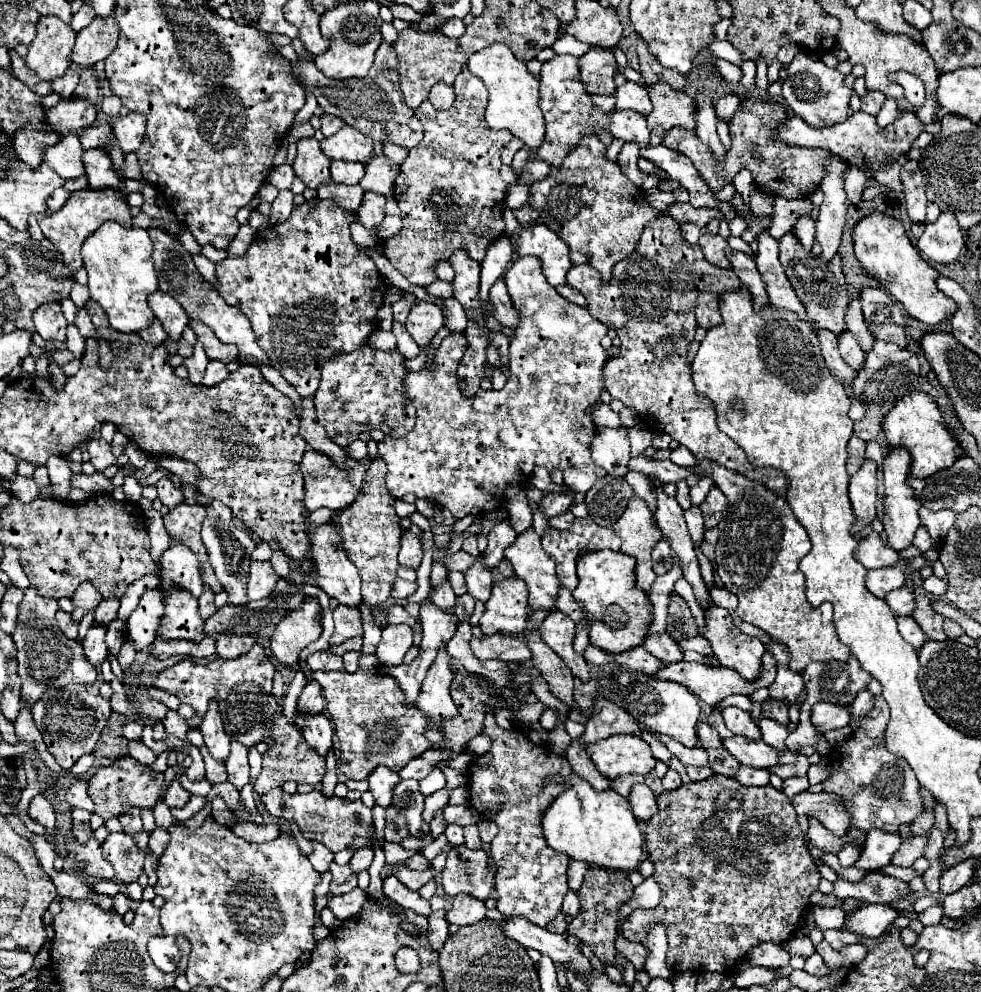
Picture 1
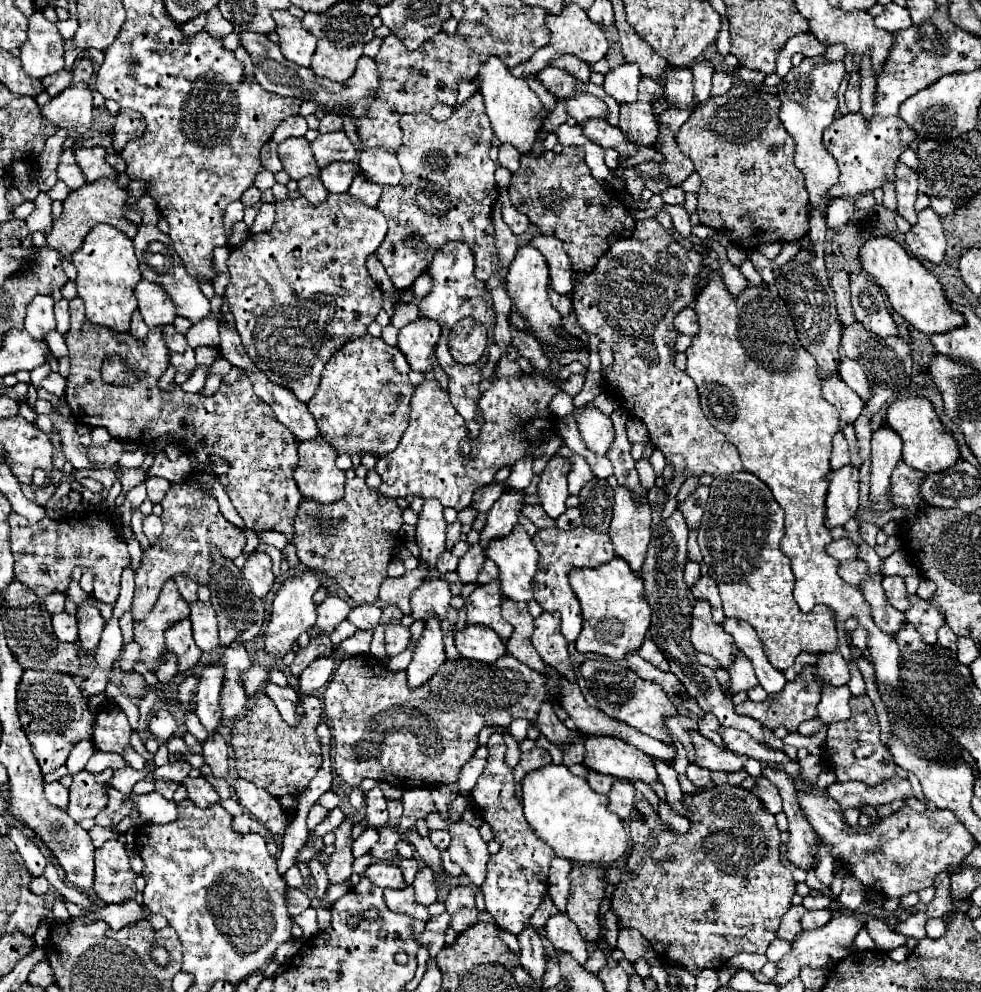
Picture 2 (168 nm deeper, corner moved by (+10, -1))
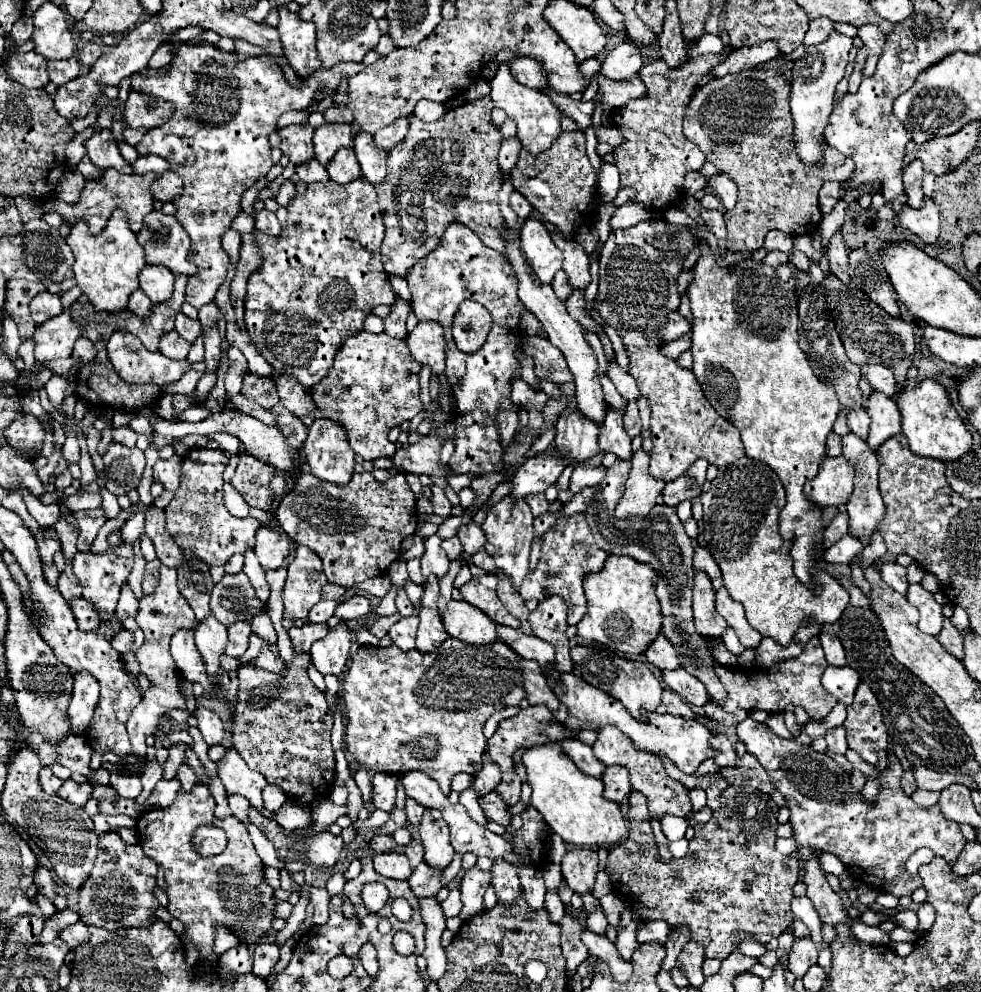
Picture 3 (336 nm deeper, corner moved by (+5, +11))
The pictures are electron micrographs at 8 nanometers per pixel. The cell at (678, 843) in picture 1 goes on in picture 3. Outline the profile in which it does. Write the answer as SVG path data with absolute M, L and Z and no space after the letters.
M728 786L722 794L722 806L712 814L704 826L696 826L696 834L690 840L690 850L682 858L660 862L658 846L649 819L646 797L636 790L630 792L629 808L626 814L629 823L628 840L618 844L608 854L606 872L610 874L614 892L632 900L642 912L634 912L640 920L664 920L672 928L686 926L690 940L702 944L706 958L724 960L734 952L742 938L754 936L766 944L770 938L778 938L786 928L792 926L790 900L792 886L798 882L798 858L782 856L776 852L776 826L778 826L778 804L770 794L758 792L750 786Z

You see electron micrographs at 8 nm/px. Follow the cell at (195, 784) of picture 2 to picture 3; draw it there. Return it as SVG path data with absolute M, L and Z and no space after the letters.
M182 764L182 766L178 768L178 776L176 776L176 778L180 780L182 790L186 790L186 792L190 792L190 788L194 788L196 782L198 782L198 776L196 776L194 768L190 768L188 764Z

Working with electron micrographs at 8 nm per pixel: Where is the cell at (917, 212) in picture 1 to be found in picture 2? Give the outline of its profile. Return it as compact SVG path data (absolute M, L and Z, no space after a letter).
M897 164L897 180L895 180L895 192L897 192L897 214L901 214L911 226L917 224L917 212L913 208L917 198L917 174L905 164Z

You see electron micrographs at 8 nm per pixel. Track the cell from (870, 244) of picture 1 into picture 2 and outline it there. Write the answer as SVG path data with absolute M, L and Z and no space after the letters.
M891 238L867 240L861 246L861 264L865 272L869 272L877 280L877 284L887 292L895 312L901 314L913 328L925 334L939 334L961 328L961 324L965 326L963 314L951 308L951 302L947 300L937 278L917 258L909 256L901 244L893 242Z

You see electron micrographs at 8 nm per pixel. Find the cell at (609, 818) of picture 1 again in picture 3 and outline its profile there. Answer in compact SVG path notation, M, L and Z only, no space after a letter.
M550 742L528 748L522 756L522 762L528 772L528 784L532 786L530 802L544 816L554 834L576 846L614 846L622 842L628 826L620 806L616 802L604 800L602 780L580 772L580 768L558 744Z

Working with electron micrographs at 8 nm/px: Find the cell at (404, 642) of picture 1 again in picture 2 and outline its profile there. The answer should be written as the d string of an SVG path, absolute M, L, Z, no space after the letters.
M389 624L385 630L385 648L387 648L387 656L397 656L399 652L407 650L411 644L411 632L409 628L401 626L401 624Z

